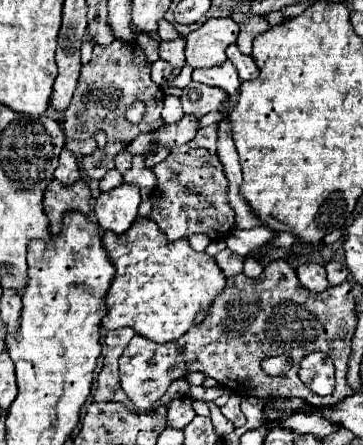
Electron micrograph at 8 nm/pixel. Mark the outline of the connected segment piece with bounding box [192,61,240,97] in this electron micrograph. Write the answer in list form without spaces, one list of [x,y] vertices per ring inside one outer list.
[[[230,61],[218,65],[218,67],[206,67],[206,69],[194,69],[192,79],[198,83],[214,85],[224,89],[230,97],[236,97],[240,91],[240,77]]]

